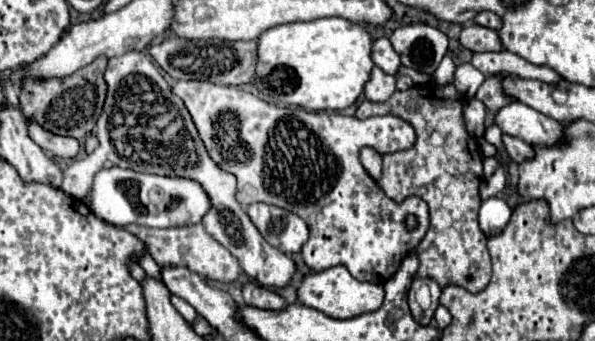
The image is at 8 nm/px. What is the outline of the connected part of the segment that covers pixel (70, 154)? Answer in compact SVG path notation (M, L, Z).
M34 120L28 122L28 132L30 132L30 138L42 146L46 152L50 152L52 156L56 158L62 158L62 160L72 160L80 154L80 142L76 138L70 138L70 136L56 136L56 134L50 134L46 132L44 128L40 128Z

